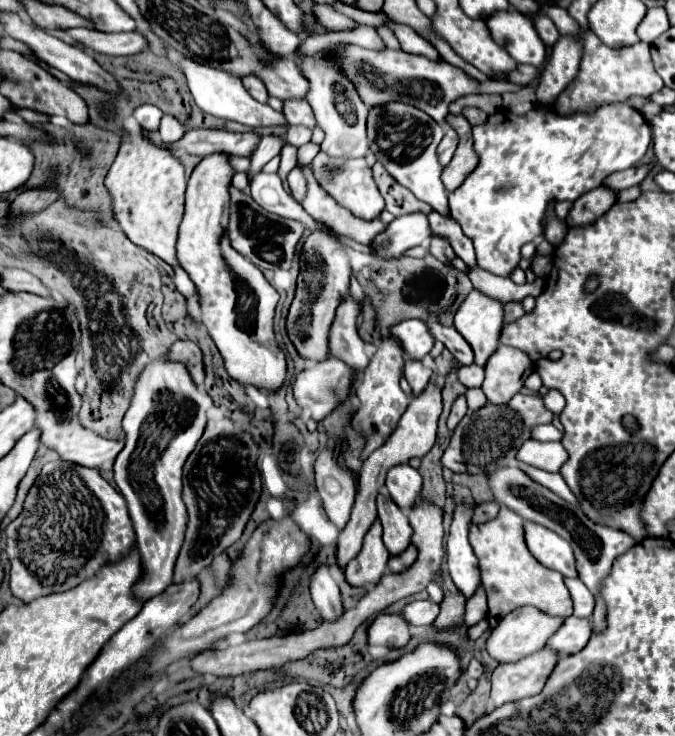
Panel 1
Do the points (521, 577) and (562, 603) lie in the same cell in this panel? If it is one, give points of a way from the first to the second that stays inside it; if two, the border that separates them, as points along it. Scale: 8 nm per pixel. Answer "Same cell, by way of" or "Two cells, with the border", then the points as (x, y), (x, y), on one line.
Same cell, by way of (543, 590)

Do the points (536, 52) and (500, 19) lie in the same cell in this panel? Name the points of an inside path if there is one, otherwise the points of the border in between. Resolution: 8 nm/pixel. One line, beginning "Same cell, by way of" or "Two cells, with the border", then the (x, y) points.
Same cell, by way of (530, 39)

